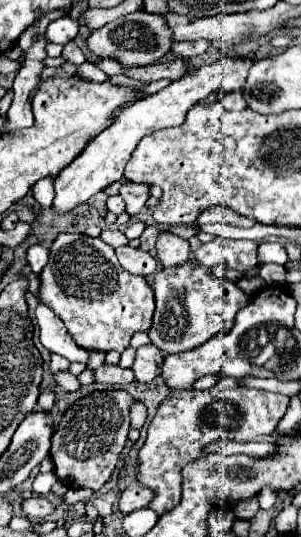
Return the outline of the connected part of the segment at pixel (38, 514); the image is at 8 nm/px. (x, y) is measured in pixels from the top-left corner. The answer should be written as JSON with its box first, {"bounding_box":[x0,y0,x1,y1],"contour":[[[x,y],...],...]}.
{"bounding_box":[22,496,56,518],"contour":[[[34,496],[30,500],[24,500],[22,510],[24,510],[24,514],[28,514],[32,518],[44,518],[44,516],[52,514],[56,510],[56,506],[52,502],[48,502],[44,496]]]}

